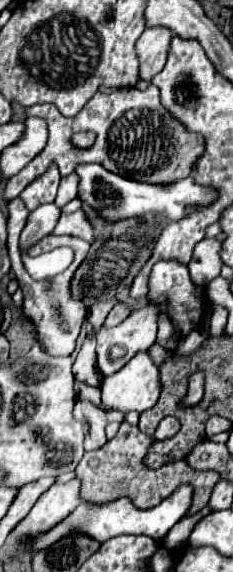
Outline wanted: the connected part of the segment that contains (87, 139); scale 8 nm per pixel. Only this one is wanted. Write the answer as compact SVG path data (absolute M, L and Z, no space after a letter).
M79 132L77 135L73 135L71 142L74 146L85 149L93 145L96 139L96 135L91 132Z

